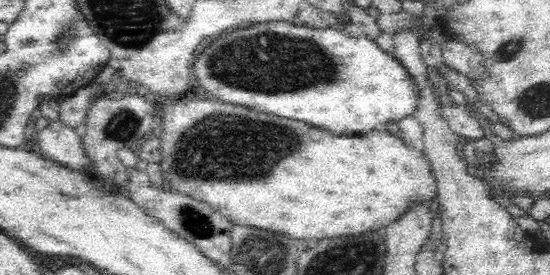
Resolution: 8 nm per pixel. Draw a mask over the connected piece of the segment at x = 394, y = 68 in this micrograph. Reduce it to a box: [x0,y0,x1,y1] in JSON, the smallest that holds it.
[190,21,416,136]

